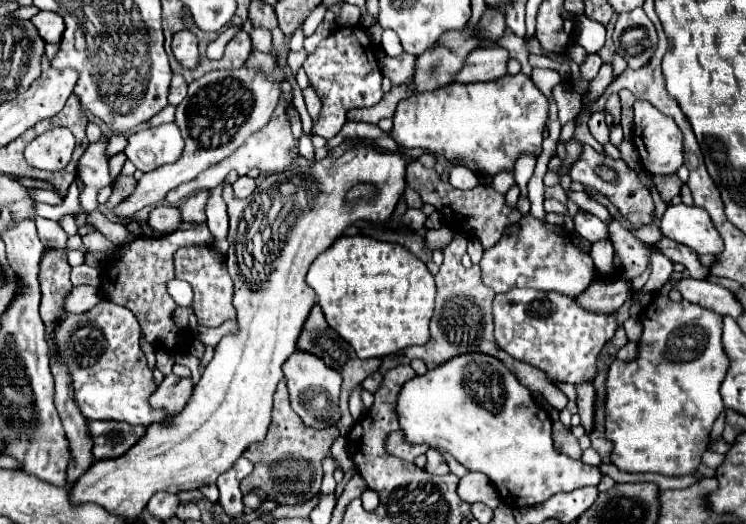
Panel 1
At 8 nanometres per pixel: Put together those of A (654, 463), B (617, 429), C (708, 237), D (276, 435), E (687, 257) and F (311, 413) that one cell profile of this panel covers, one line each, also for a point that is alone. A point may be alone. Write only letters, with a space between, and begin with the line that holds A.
A B
C
D
E
F

